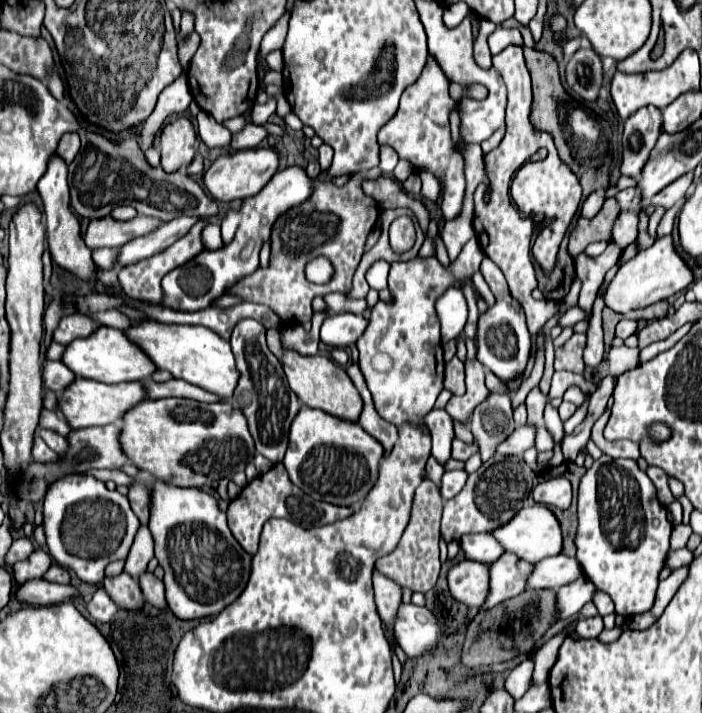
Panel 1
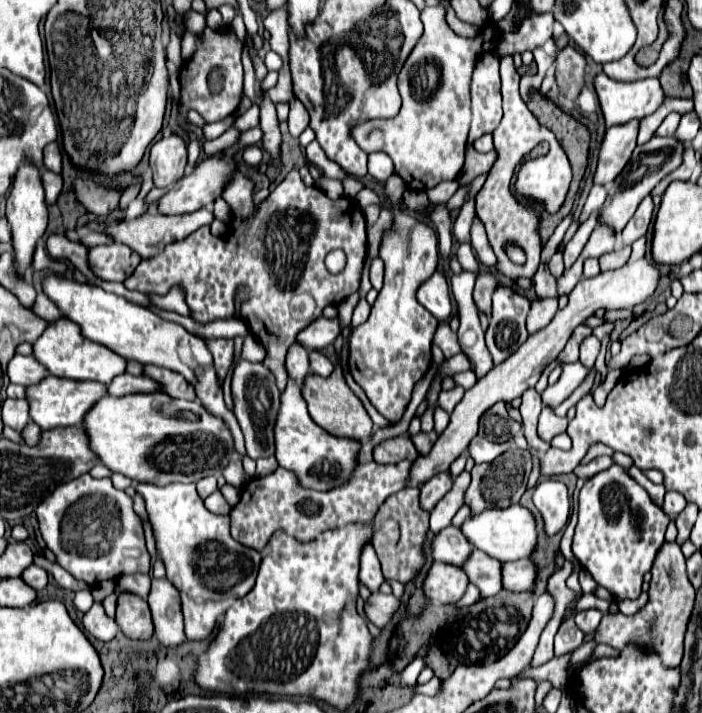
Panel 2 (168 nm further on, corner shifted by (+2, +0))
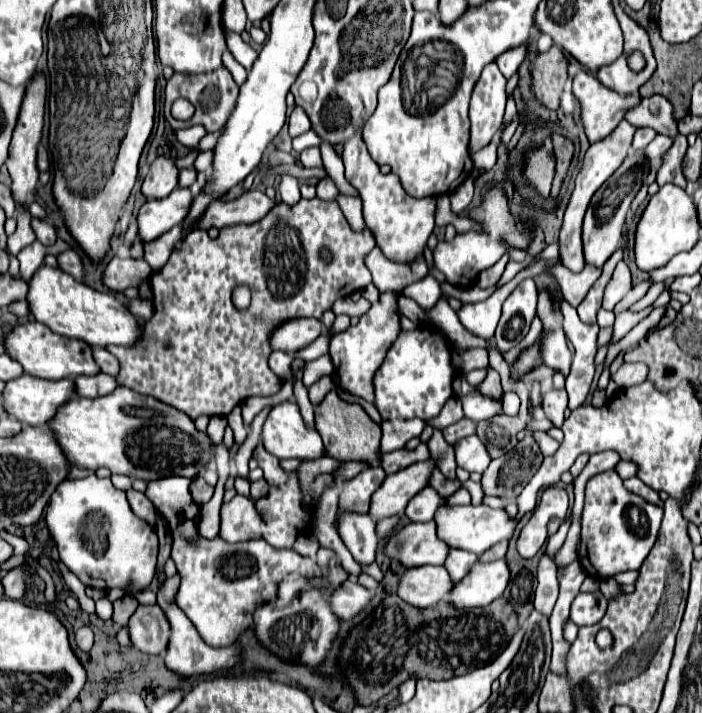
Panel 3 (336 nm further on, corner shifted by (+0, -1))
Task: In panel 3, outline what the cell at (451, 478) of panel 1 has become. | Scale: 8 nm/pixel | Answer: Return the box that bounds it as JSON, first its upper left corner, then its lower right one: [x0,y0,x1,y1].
[405,487,441,521]

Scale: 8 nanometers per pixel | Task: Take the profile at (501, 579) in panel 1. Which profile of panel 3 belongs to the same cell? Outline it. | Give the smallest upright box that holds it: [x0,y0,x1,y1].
[445,549,477,581]

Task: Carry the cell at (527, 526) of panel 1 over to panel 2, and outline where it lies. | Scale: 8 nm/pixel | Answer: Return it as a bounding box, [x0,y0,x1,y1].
[461,504,537,562]

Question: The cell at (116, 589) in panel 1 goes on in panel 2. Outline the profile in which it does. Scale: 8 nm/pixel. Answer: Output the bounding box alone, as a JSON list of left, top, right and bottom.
[115,592,153,640]

